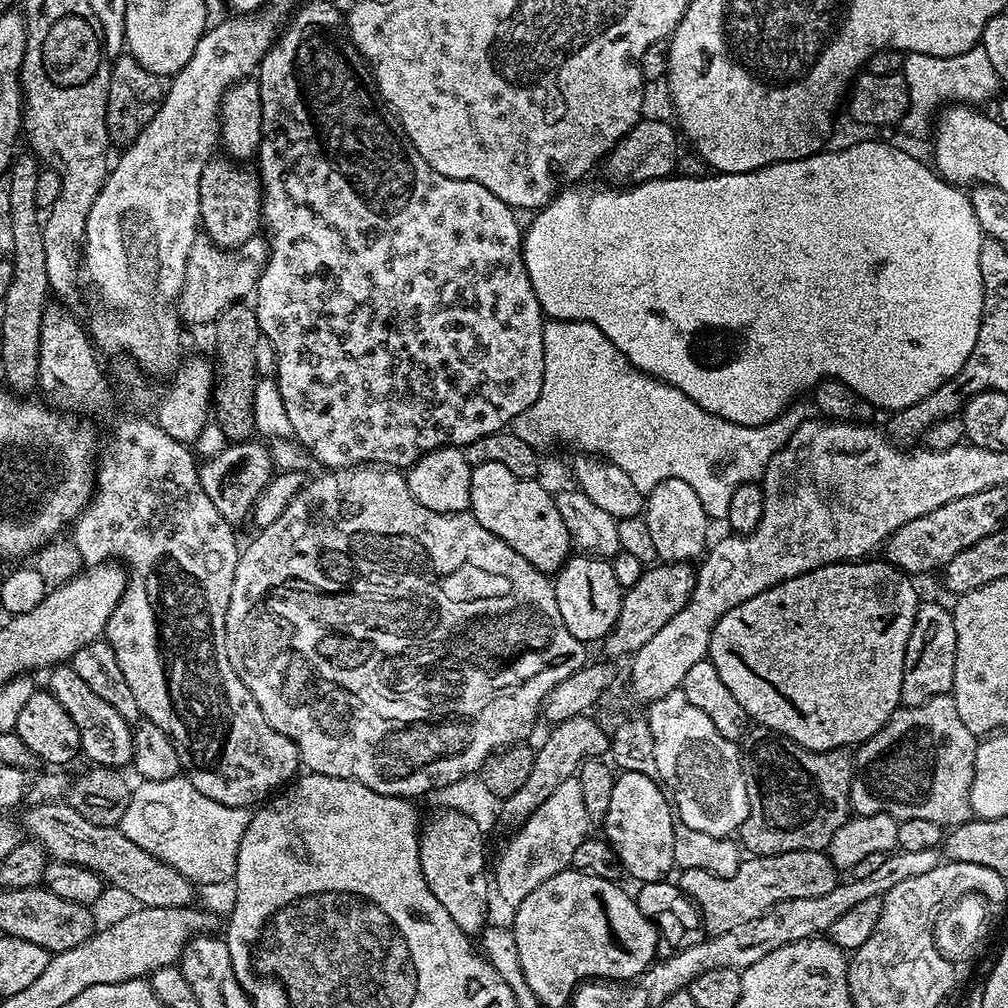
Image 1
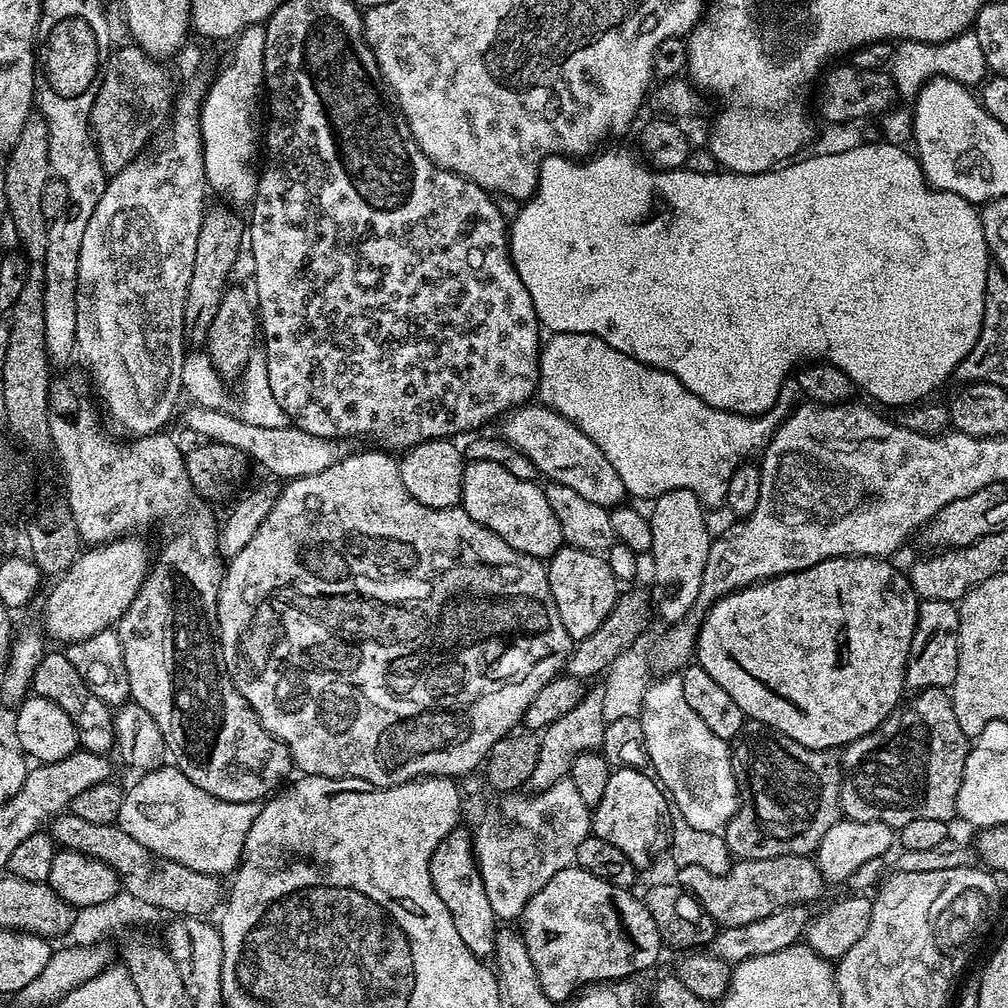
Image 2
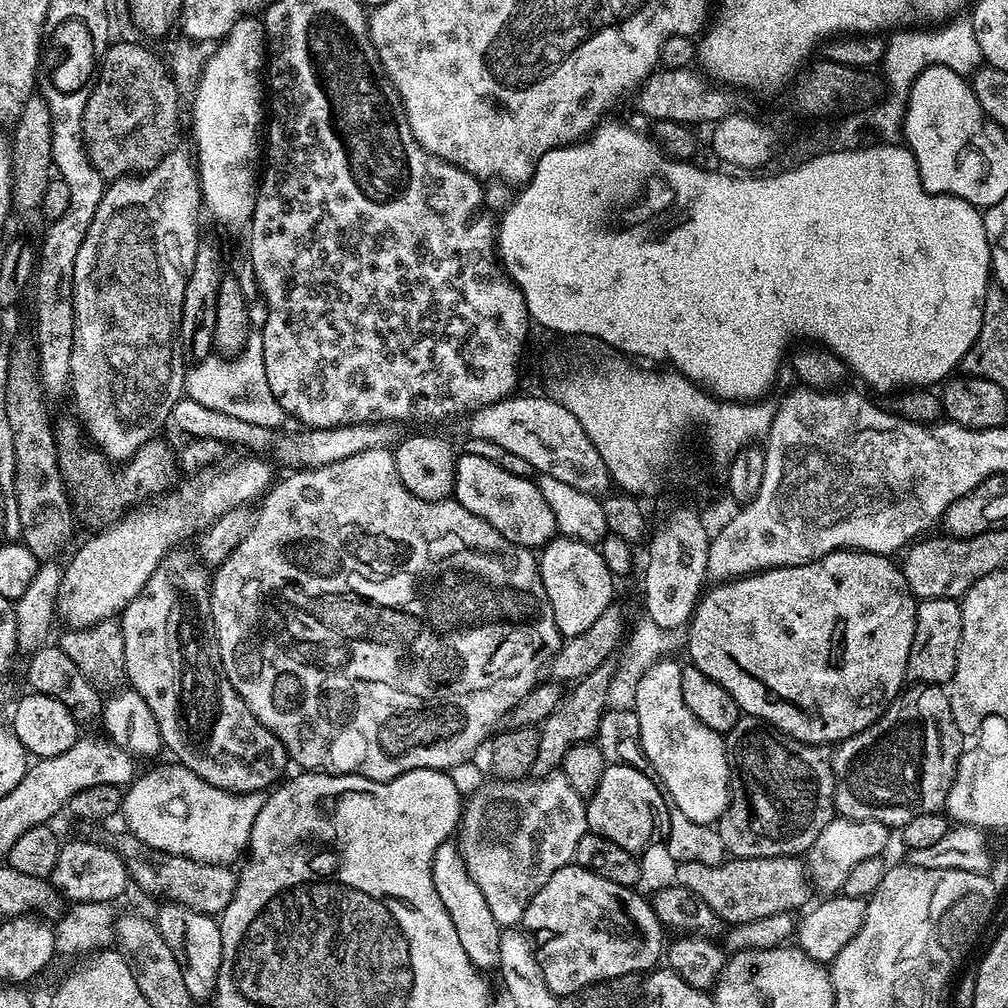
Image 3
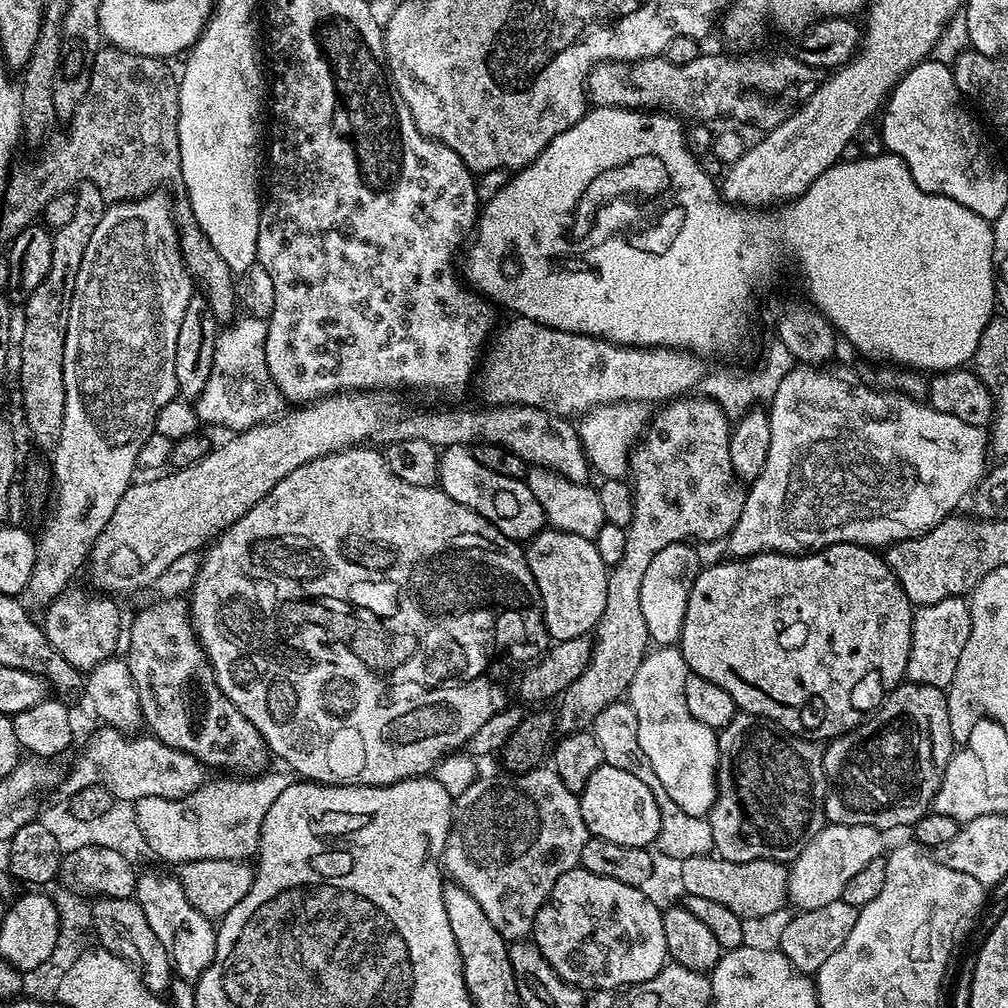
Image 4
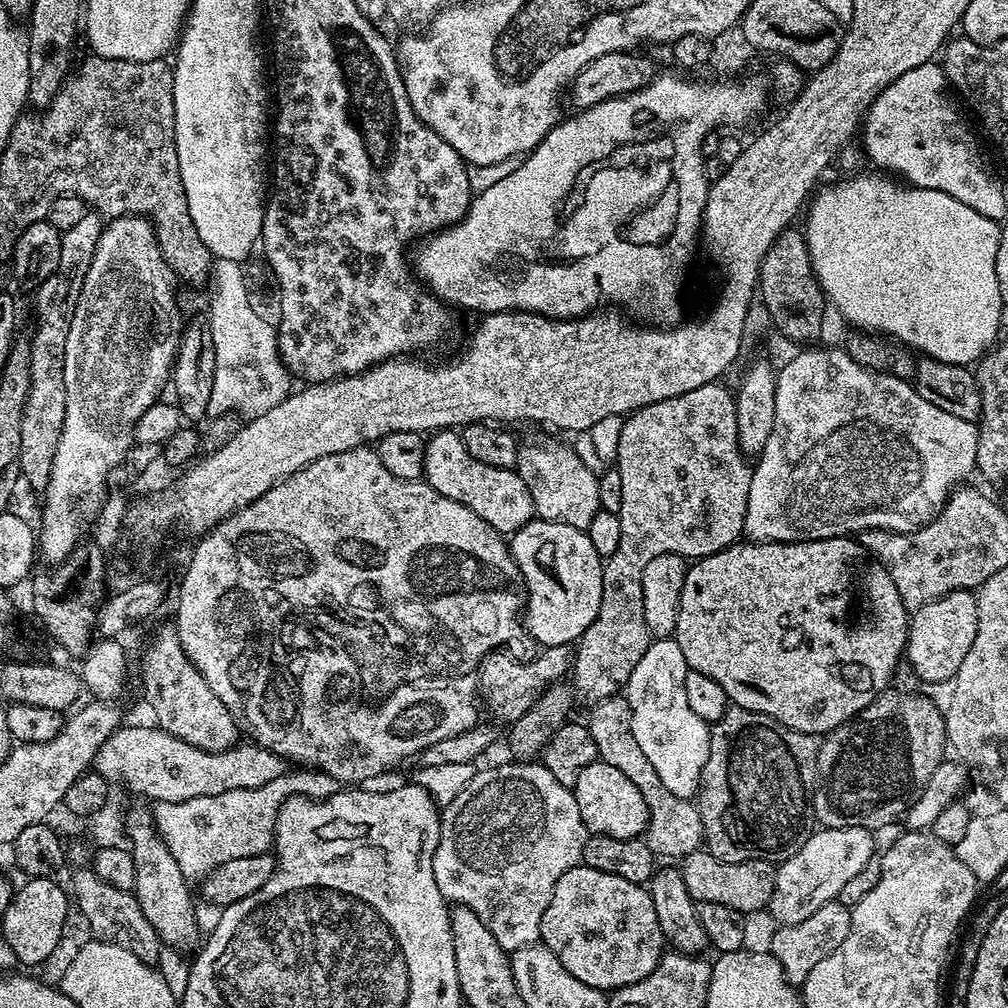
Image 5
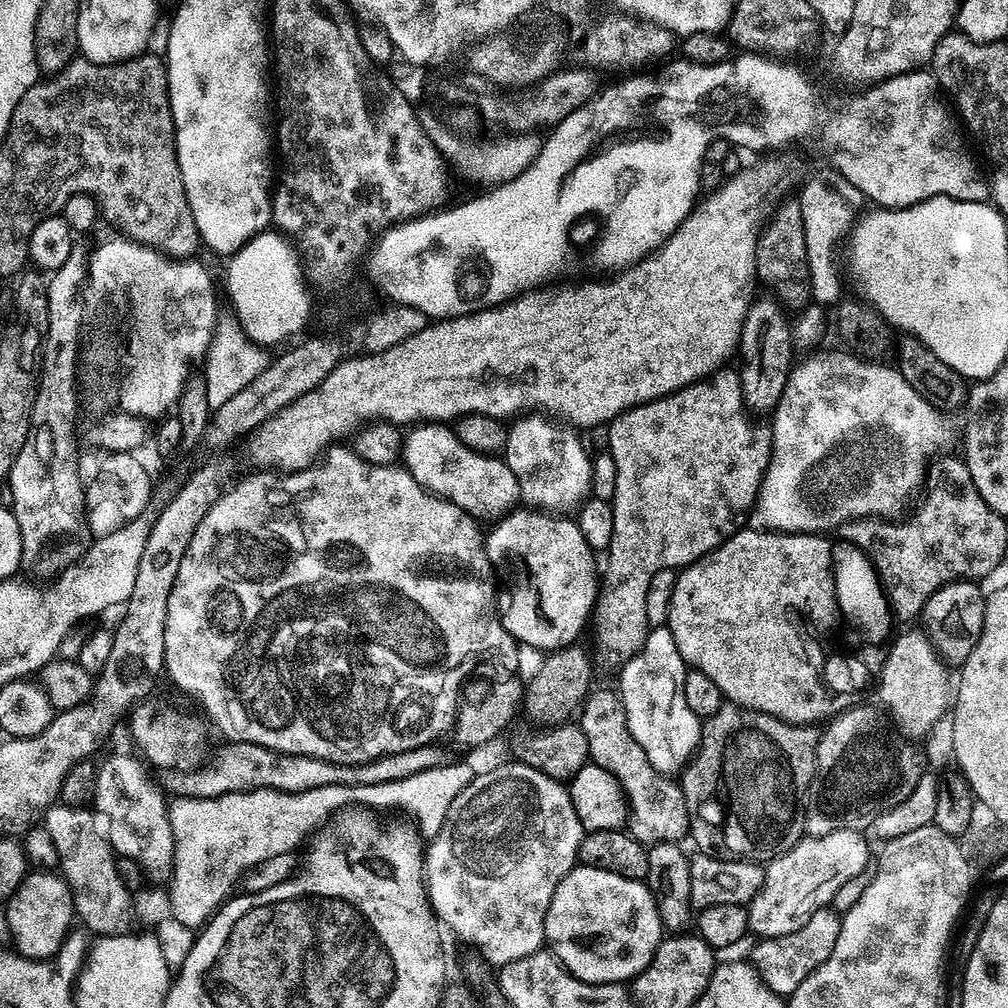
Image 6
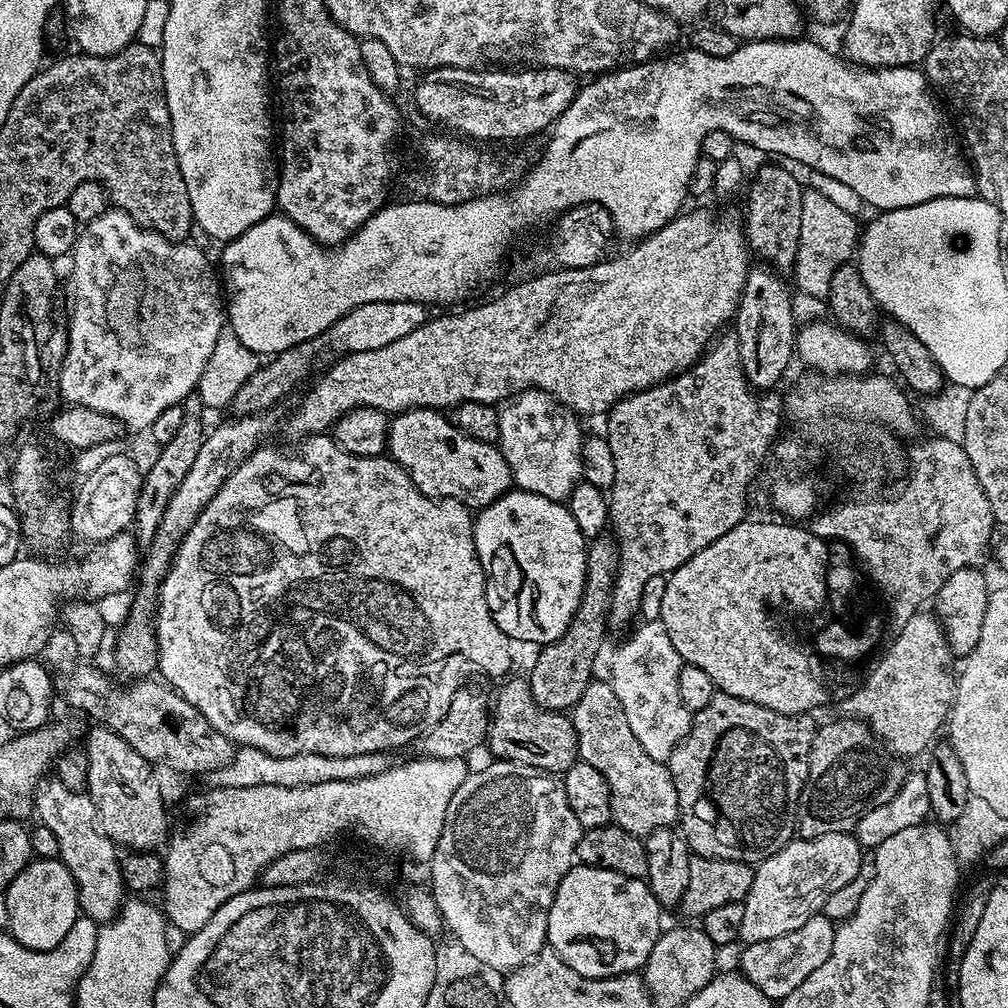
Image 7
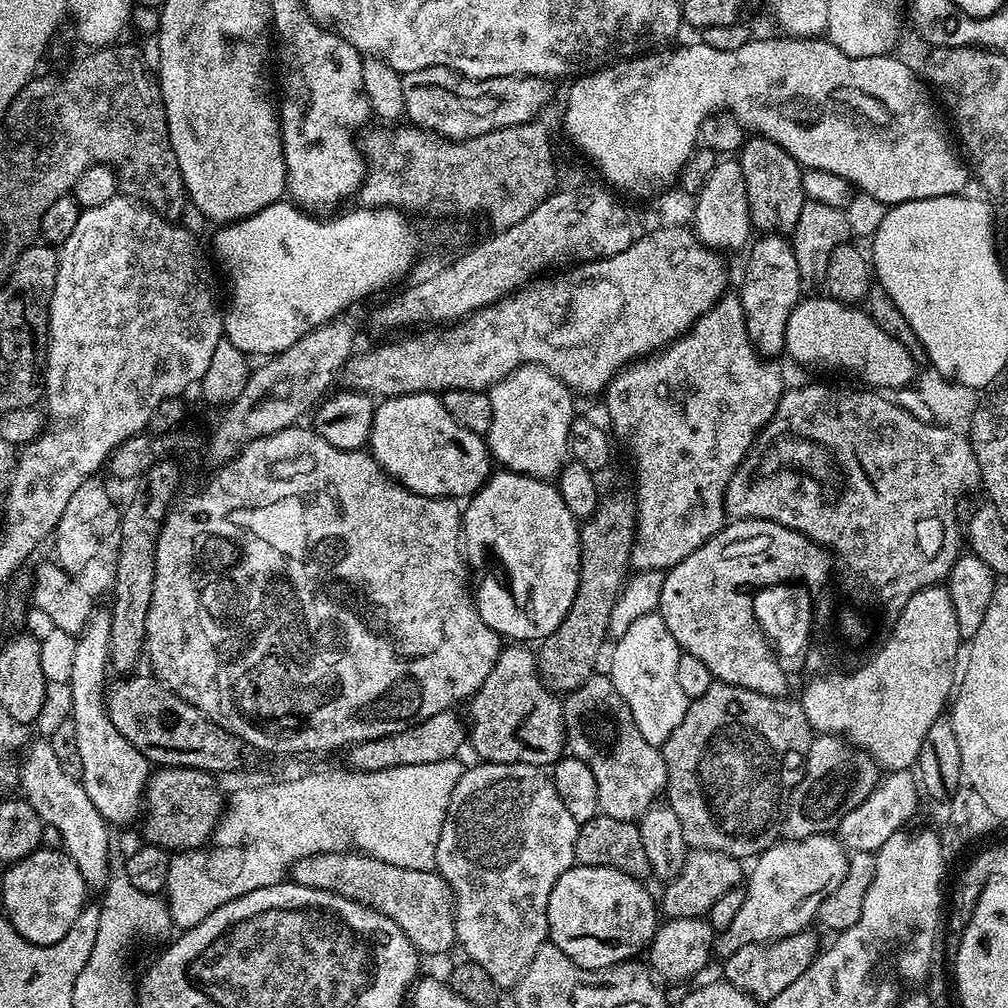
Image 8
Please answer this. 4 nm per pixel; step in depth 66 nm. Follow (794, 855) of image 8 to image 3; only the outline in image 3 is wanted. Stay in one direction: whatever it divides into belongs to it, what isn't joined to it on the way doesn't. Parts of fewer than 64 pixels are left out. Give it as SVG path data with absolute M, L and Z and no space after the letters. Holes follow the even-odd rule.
M834 818L814 838L811 848L806 853L806 872L811 883L816 884L824 891L824 894L836 894L843 889L846 877L850 870L858 866L858 862L866 862L866 858L874 858L881 855L888 844L889 825L873 820L845 820Z

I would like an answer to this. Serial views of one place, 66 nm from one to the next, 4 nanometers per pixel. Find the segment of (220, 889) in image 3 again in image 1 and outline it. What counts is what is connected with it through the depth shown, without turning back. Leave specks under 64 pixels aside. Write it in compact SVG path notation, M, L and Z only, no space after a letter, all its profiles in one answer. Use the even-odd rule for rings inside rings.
M56 802L36 803L40 804L34 805L25 814L24 820L22 819L22 828L51 859L70 862L74 866L86 866L86 870L94 870L105 885L118 890L126 890L126 894L138 898L140 905L146 908L187 908L193 903L194 885L192 881L187 880L182 874L178 874L178 870L174 870L170 865L154 858L142 845L135 844L127 831L120 832L119 827L94 826L94 822L82 818L82 814L78 814L78 810L74 810L66 802L60 802L60 804L52 804Z

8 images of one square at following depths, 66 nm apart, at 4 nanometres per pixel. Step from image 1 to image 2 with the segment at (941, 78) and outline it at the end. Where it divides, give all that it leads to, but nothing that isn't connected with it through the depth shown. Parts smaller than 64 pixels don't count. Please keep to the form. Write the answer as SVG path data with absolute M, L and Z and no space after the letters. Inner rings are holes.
M969 30L956 35L954 39L945 40L942 43L922 43L921 40L901 40L894 47L892 57L888 63L888 73L895 83L897 95L902 100L906 100L906 104L897 105L890 111L886 112L881 119L882 130L884 132L883 139L889 143L903 147L912 140L912 107L918 93L926 81L932 79L933 75L950 77L951 80L958 81L969 86L976 86L983 83L988 74L988 64L985 61L985 55L982 52L982 46L979 45L975 31Z

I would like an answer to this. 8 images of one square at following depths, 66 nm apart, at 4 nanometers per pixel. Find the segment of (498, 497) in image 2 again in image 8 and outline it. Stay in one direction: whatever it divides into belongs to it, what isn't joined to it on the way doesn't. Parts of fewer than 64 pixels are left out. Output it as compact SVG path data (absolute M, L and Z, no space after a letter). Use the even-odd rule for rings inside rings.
M434 392L389 396L376 405L370 455L397 484L423 496L471 498L494 471L485 437L458 426Z

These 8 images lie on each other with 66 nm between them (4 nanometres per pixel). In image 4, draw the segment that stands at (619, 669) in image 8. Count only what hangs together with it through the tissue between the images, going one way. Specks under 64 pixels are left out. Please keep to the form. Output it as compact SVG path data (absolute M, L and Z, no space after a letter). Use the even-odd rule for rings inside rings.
M656 646L644 657L638 666L638 674L634 674L634 682L628 687L626 699L631 704L634 714L638 714L638 746L642 746L642 754L650 758L650 766L654 766L654 774L666 794L686 810L691 816L707 817L716 801L716 768L718 762L717 729L702 726L690 709L686 707L686 678L690 675L688 663L682 658L679 647Z

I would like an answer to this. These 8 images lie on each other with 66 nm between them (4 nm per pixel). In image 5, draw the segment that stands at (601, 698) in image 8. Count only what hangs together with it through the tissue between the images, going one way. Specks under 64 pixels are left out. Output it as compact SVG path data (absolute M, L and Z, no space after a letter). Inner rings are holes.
M617 694L605 700L595 701L591 708L592 713L589 714L588 720L586 719L586 727L590 730L590 738L594 738L597 757L610 762L610 766L622 770L622 774L626 774L626 778L630 778L630 782L634 782L634 786L642 792L642 798L646 800L648 826L644 829L642 839L650 846L653 856L683 858L691 852L701 851L704 843L704 831L699 807L692 800L683 800L670 794L670 790L666 790L666 786L662 786L658 773L654 771L654 766L650 766L650 758L646 758L646 754L642 754L642 750L634 738L632 711L628 705L627 695Z

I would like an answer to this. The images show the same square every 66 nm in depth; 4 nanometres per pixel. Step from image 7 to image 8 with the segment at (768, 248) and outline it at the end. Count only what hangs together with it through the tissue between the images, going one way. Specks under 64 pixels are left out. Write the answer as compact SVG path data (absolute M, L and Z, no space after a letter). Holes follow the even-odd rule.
M757 135L745 139L743 147L738 152L738 161L745 176L751 227L756 230L761 228L759 231L764 234L791 234L806 201L803 192L803 171L799 162L790 158L790 154L782 150L782 146L770 142L765 136Z

